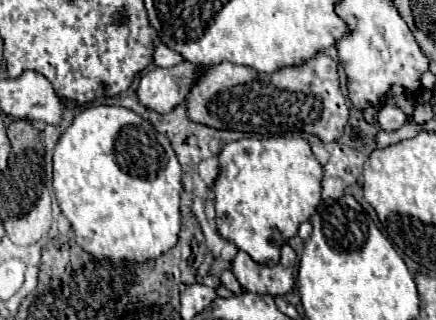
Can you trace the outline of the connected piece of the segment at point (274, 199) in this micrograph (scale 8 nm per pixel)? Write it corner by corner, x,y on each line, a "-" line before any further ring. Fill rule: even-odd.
301,136
243,138
223,146
221,172
213,184
217,230
245,250
257,264
273,266
279,248
297,234
299,224
315,214
321,202
323,166

